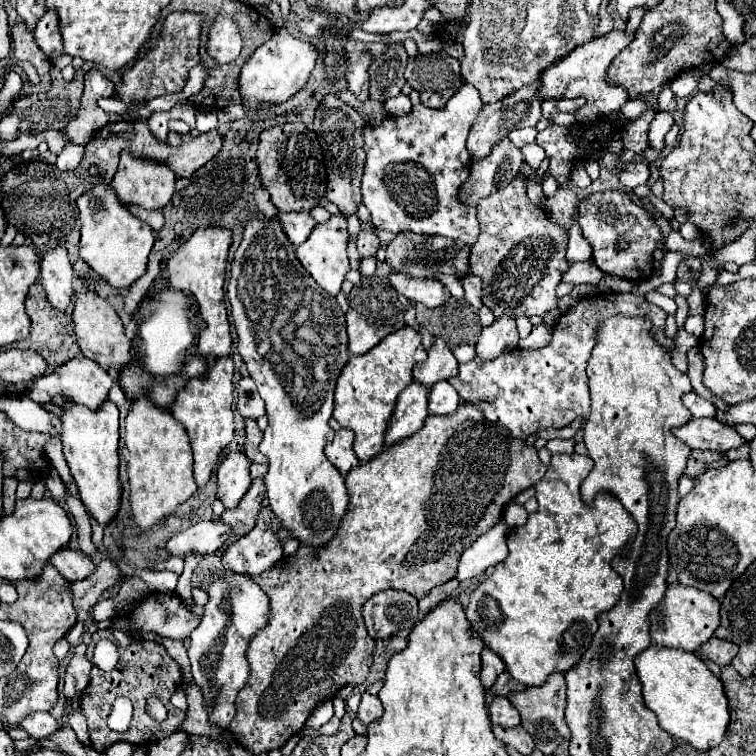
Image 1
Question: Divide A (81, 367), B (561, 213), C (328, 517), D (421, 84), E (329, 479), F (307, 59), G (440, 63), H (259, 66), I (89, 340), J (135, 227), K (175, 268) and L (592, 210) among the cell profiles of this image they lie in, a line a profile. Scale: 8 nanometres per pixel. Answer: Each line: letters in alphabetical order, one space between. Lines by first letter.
A
B
C E
D G
F H
I
J
K
L

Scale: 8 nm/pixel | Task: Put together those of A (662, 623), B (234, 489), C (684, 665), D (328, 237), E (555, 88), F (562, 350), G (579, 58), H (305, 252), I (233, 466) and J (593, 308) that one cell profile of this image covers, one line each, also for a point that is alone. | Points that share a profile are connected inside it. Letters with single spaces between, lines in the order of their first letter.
A
B I
C
D H
E G
F J

